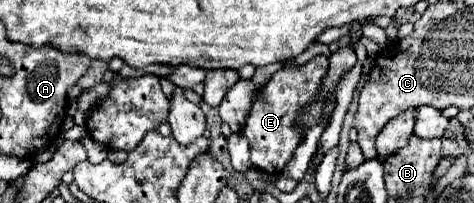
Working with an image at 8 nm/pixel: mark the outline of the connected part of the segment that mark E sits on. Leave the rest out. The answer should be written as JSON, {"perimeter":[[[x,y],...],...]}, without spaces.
{"perimeter":[[[317,55],[305,65],[293,65],[293,67],[279,69],[277,73],[273,73],[267,85],[259,89],[259,95],[253,101],[249,117],[245,119],[245,125],[241,129],[241,133],[249,141],[249,153],[251,153],[253,167],[269,175],[279,175],[283,171],[283,167],[293,157],[297,145],[303,139],[293,129],[295,115],[301,109],[301,103],[307,103],[307,99],[315,99],[315,93],[319,89],[323,75],[327,73],[327,67],[329,67],[329,59],[325,55]]]}

